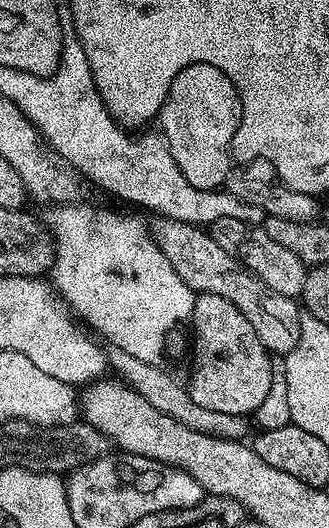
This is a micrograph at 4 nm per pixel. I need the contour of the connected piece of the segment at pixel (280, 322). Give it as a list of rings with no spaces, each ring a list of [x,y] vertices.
[[[160,216],[152,220],[154,222],[150,221],[147,229],[153,235],[153,243],[160,248],[163,256],[167,256],[171,268],[179,272],[179,280],[183,280],[183,284],[190,286],[197,294],[214,294],[223,296],[223,300],[231,300],[231,304],[235,304],[235,308],[239,308],[239,312],[251,320],[255,336],[259,336],[265,349],[273,354],[289,354],[295,344],[299,344],[303,310],[294,299],[275,292],[250,274],[242,263],[215,244],[208,229]]]

